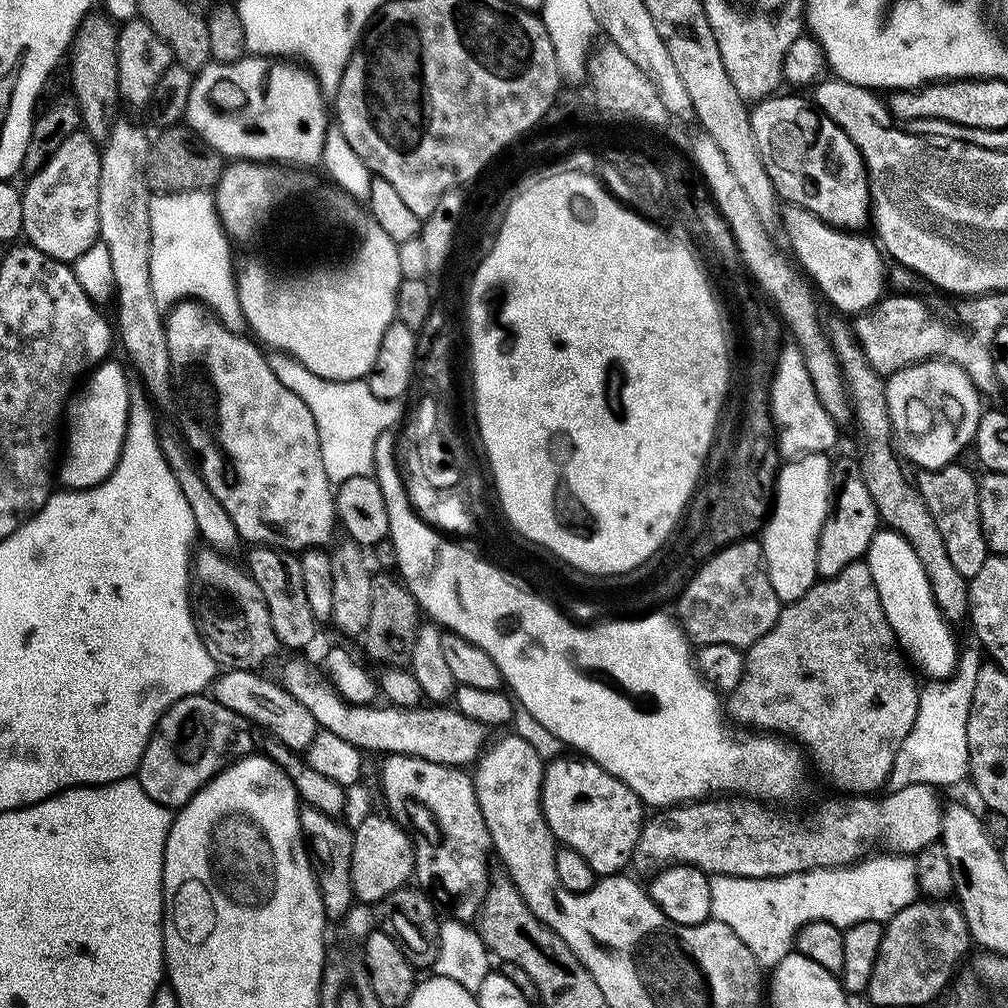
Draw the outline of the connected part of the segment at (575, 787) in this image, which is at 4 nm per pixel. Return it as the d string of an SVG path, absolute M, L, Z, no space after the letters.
M587 758L576 759L580 760L551 761L549 759L547 761L546 767L544 769L544 781L540 787L540 805L544 811L544 817L548 823L548 829L552 831L553 837L555 837L555 839L559 841L563 847L572 848L578 854L582 854L582 858L586 858L588 863L595 867L597 877L603 878L605 876L615 876L617 874L623 873L625 869L627 869L624 867L627 866L628 859L631 861L636 855L636 843L640 837L640 829L644 827L644 822L646 819L646 808L642 803L640 796L638 794L634 794L634 790L630 790L630 786L626 786L623 782L621 782L621 780L614 778L614 774L610 774L605 770L605 768L594 763L593 760L589 760Z

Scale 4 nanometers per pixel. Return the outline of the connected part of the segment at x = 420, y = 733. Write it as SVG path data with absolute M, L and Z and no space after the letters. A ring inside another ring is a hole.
M296 664L282 679L287 688L310 714L314 714L317 725L325 732L338 734L346 742L368 752L384 752L383 754L399 754L417 756L426 762L447 764L449 766L475 765L485 751L484 739L490 736L489 729L474 722L474 718L466 718L466 714L456 711L452 706L421 706L418 708L402 708L395 706L365 706L352 704L342 697L334 687L323 680L312 680L308 668L304 664Z

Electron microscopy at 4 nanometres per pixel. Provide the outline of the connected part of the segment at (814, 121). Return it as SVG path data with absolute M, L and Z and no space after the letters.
M773 94L767 100L759 101L751 109L754 139L758 141L758 150L770 174L772 185L776 188L781 201L791 202L797 208L804 208L822 218L834 228L841 230L860 230L870 220L870 189L868 186L868 169L860 157L860 151L854 142L839 128L834 121L824 115L819 108L803 100L803 95L780 96Z

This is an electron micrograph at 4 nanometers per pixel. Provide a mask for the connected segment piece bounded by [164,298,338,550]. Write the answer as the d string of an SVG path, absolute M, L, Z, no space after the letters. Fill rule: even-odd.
M185 298L174 304L169 312L166 316L164 330L169 342L169 358L172 366L174 392L178 397L178 404L180 400L181 406L184 407L184 413L180 416L180 426L184 430L182 436L188 448L198 457L198 469L200 475L204 478L205 486L212 491L213 496L225 507L231 521L237 527L241 541L252 546L272 546L277 544L288 550L316 550L321 546L331 545L333 543L332 535L335 534L338 524L334 485L322 466L322 446L318 442L318 426L314 422L314 414L310 414L310 406L306 406L306 402L302 402L302 398L298 398L298 394L294 394L294 390L290 390L286 386L282 386L282 382L278 382L269 357L267 355L264 357L260 353L261 345L255 339L249 338L247 340L246 337L239 336L241 334L239 331L225 327L205 305L191 298Z

